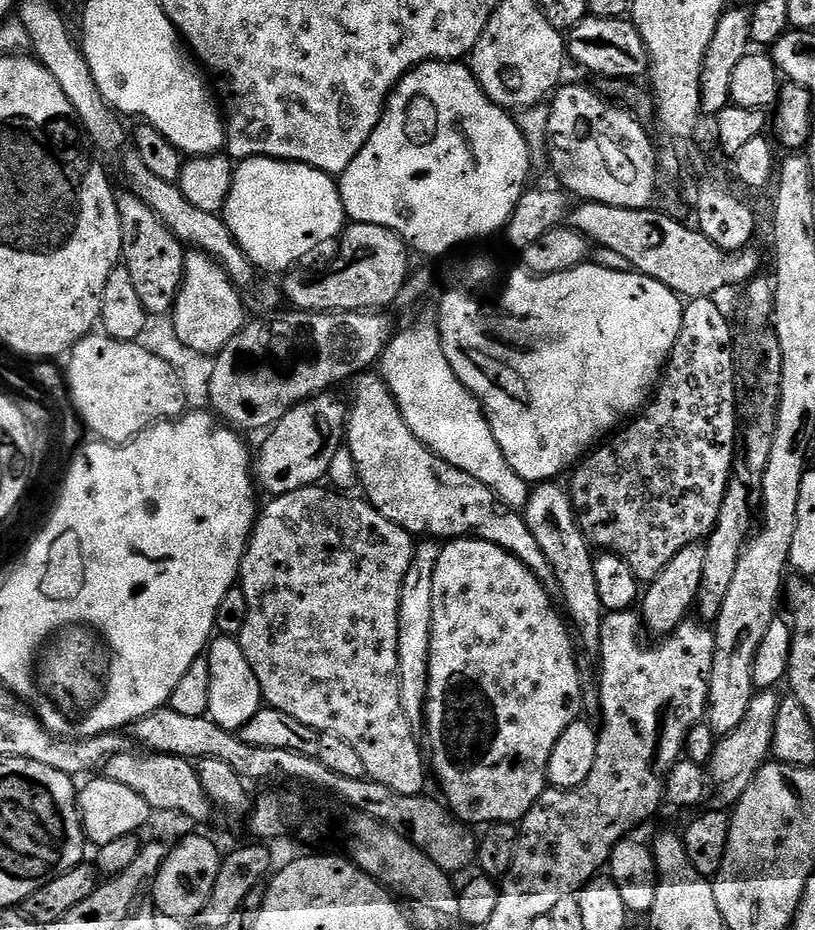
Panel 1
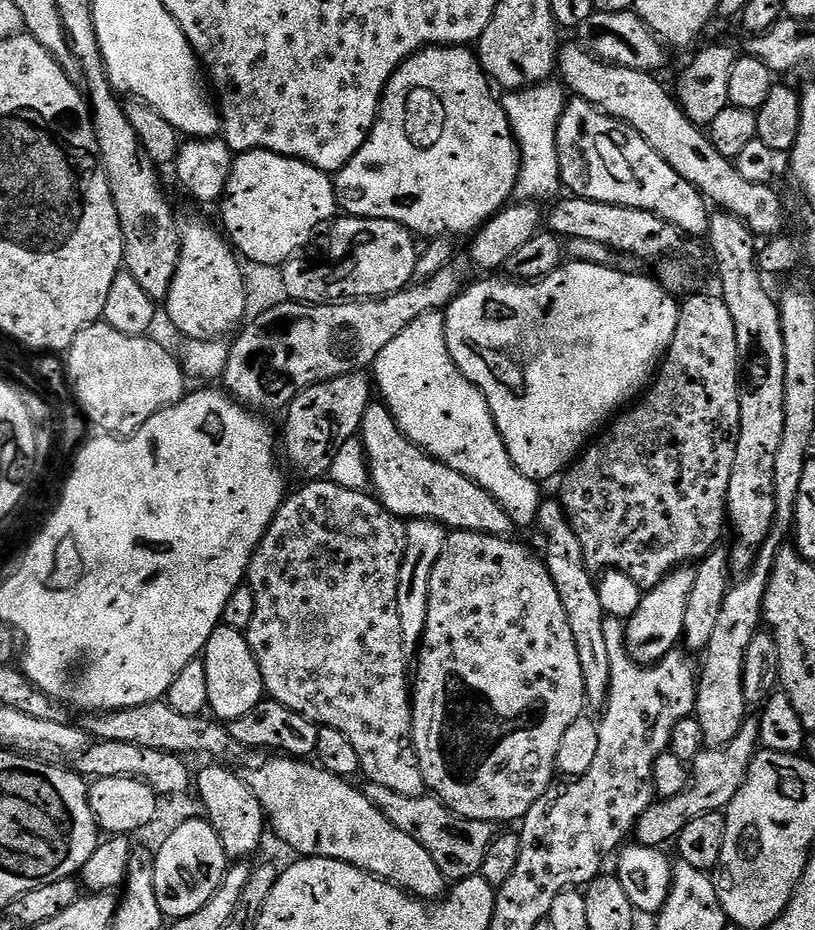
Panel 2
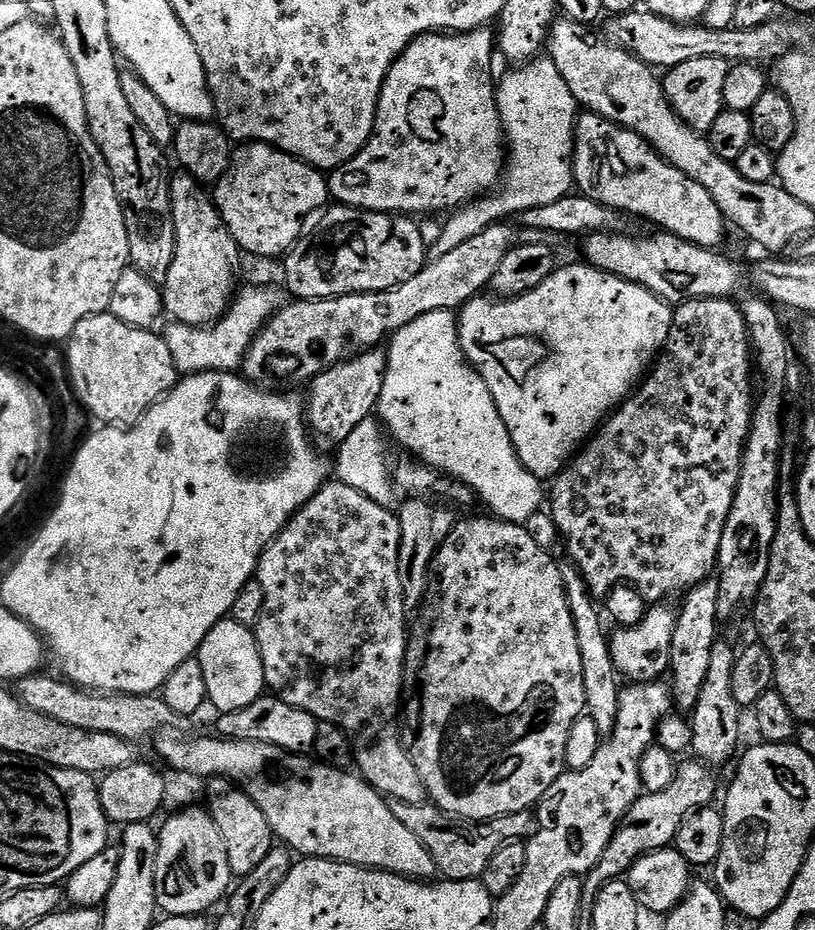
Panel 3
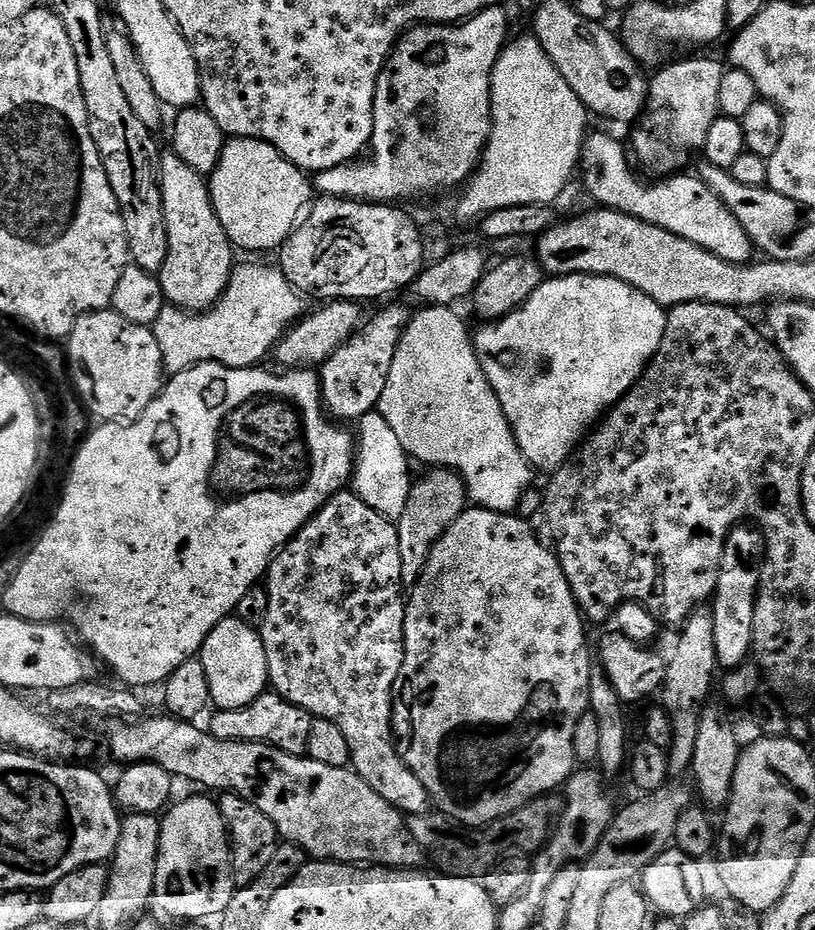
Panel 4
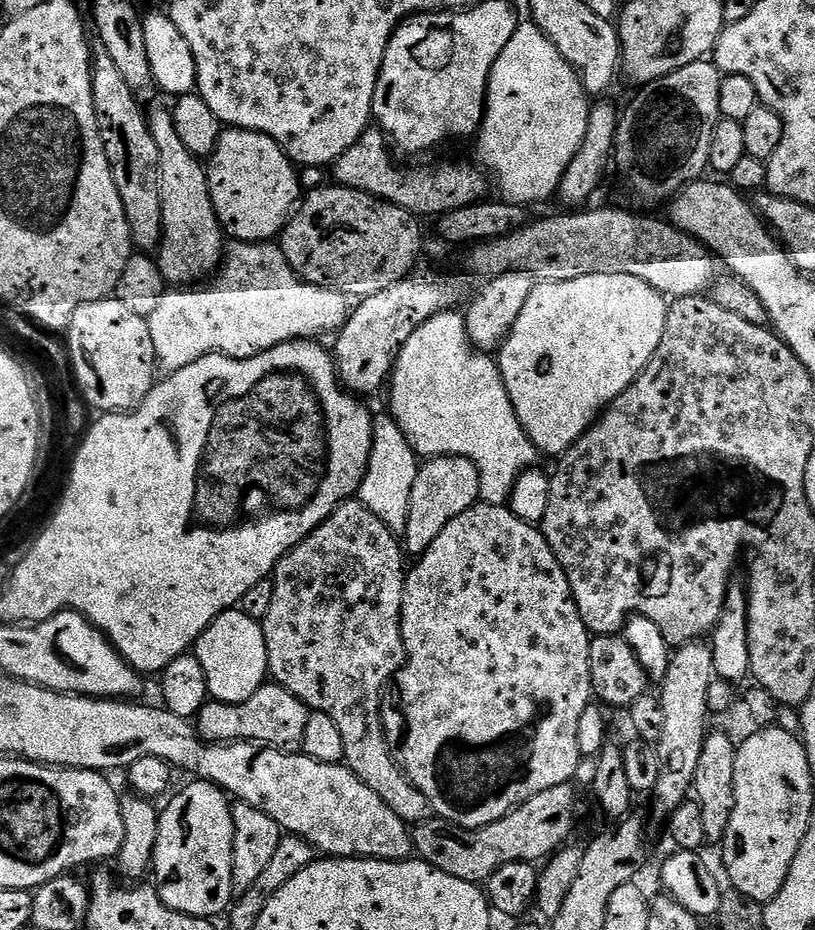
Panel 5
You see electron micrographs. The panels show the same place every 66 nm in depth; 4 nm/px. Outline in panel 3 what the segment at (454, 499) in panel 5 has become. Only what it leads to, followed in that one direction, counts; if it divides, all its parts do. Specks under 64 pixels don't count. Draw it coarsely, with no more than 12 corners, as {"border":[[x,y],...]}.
{"border":[[424,498],[398,508],[404,607],[428,594],[434,558],[458,520]]}

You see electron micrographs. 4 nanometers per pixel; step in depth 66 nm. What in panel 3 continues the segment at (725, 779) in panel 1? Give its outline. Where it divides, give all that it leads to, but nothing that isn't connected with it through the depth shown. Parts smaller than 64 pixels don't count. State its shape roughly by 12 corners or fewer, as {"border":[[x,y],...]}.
{"border":[[681,759],[644,792],[584,880],[591,902],[639,859],[675,841],[716,796],[702,760]]}

